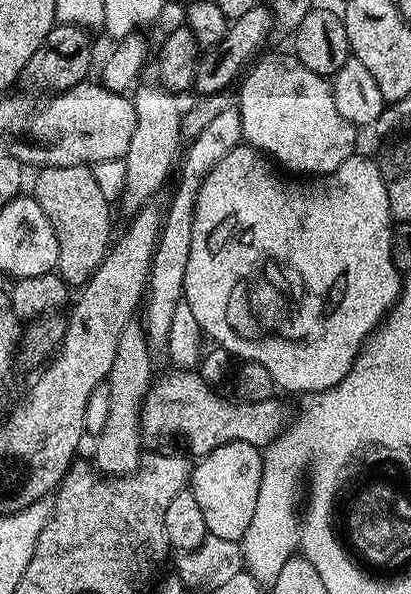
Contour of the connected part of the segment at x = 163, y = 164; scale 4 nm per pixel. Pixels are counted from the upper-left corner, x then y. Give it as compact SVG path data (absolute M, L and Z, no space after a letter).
M161 83L146 84L133 93L134 109L136 110L136 131L132 133L132 142L128 142L128 150L124 157L126 164L126 196L137 202L150 202L162 188L162 183L170 176L170 171L175 171L176 161L180 156L178 142L183 141L182 121L184 119L184 108L178 105L179 97L175 93L162 87Z

